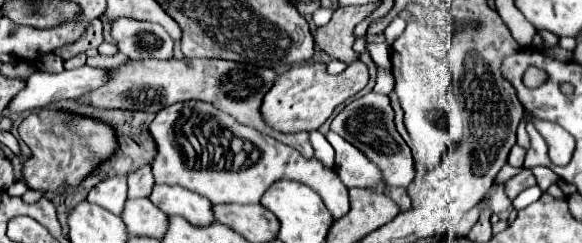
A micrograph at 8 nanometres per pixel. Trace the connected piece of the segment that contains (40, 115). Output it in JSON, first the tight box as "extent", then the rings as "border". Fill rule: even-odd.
{"extent":[17,107,113,191],"border":[[[45,107],[27,115],[17,129],[31,149],[31,157],[23,165],[23,179],[31,189],[57,191],[61,185],[75,189],[97,169],[97,161],[105,161],[113,153],[113,129],[93,117]]]}

